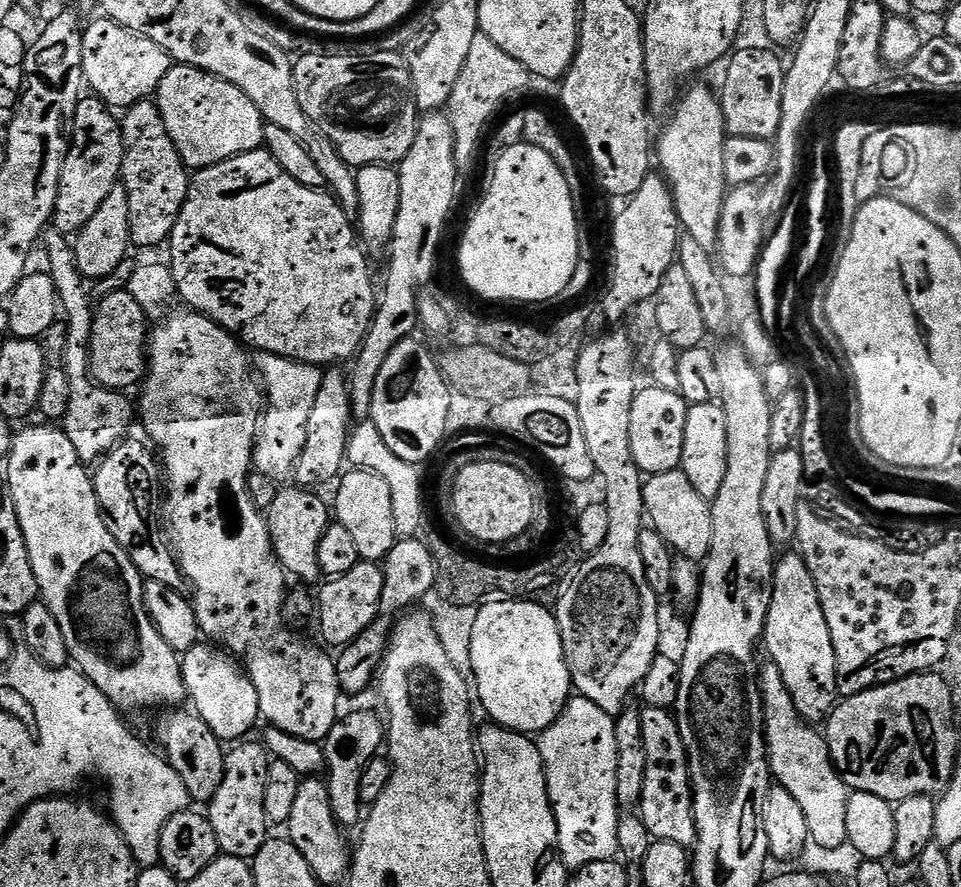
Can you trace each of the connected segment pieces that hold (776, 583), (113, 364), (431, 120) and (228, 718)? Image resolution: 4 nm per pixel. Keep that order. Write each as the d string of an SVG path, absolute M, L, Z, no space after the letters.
M798 554L775 561L772 570L772 597L764 619L762 644L768 647L767 659L782 674L786 690L797 711L808 722L823 721L833 707L836 690L836 659L830 642L830 628L818 602L818 586L810 578L806 562Z
M126 290L112 292L95 305L92 318L92 342L88 346L90 375L103 388L129 390L146 375L146 341L150 324L142 306Z
M437 110L429 112L423 117L416 125L416 137L414 138L414 146L410 146L410 154L406 154L406 158L402 158L398 165L398 171L401 182L401 201L398 205L397 221L394 222L392 239L390 241L390 249L392 253L388 256L388 277L384 280L384 288L382 284L382 291L379 293L376 301L376 312L372 315L372 324L368 327L368 333L364 335L364 343L360 345L360 351L354 357L354 363L351 365L352 372L350 371L350 391L352 394L352 413L353 417L364 416L367 417L372 411L372 399L374 398L374 382L378 378L378 370L382 370L382 362L386 362L386 354L390 354L390 350L394 350L394 346L398 346L398 342L409 339L413 335L412 331L417 331L419 310L419 296L423 284L428 284L432 280L432 275L436 272L436 255L440 252L440 239L444 236L444 227L448 224L448 215L452 212L452 207L456 204L456 175L458 169L456 167L456 155L454 154L454 130L452 124L449 122L447 115L443 111Z
M198 642L181 655L181 668L185 691L189 701L192 700L194 704L193 709L221 742L243 739L244 730L250 729L256 720L259 721L260 707L254 684L229 653L213 645Z

